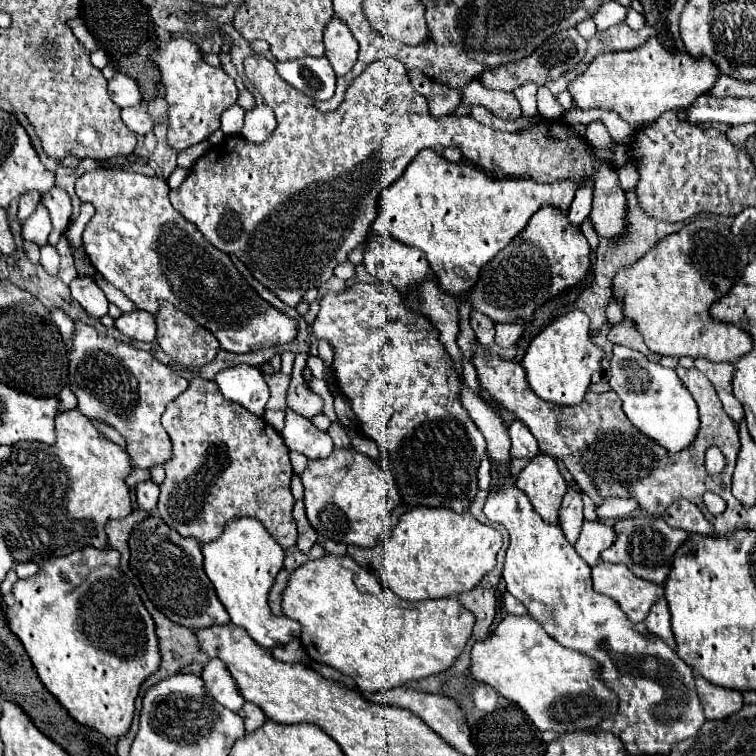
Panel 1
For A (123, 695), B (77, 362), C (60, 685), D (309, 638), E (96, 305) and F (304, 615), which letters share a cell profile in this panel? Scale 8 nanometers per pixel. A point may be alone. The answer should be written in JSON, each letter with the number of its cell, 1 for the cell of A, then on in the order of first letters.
{"A":1,"B":2,"C":1,"D":3,"E":4,"F":3}

